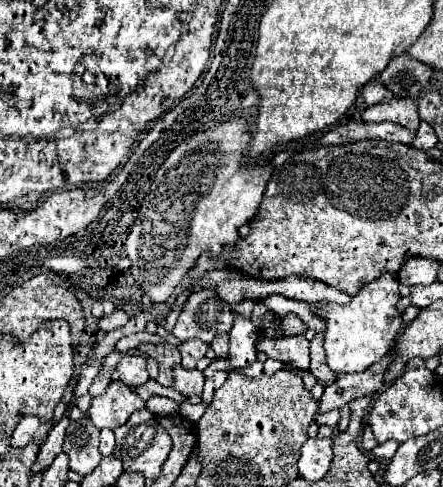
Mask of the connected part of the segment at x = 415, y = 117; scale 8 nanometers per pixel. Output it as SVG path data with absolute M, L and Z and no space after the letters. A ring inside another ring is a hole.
M387 100L365 108L363 122L395 122L409 130L417 130L421 118L413 100Z

